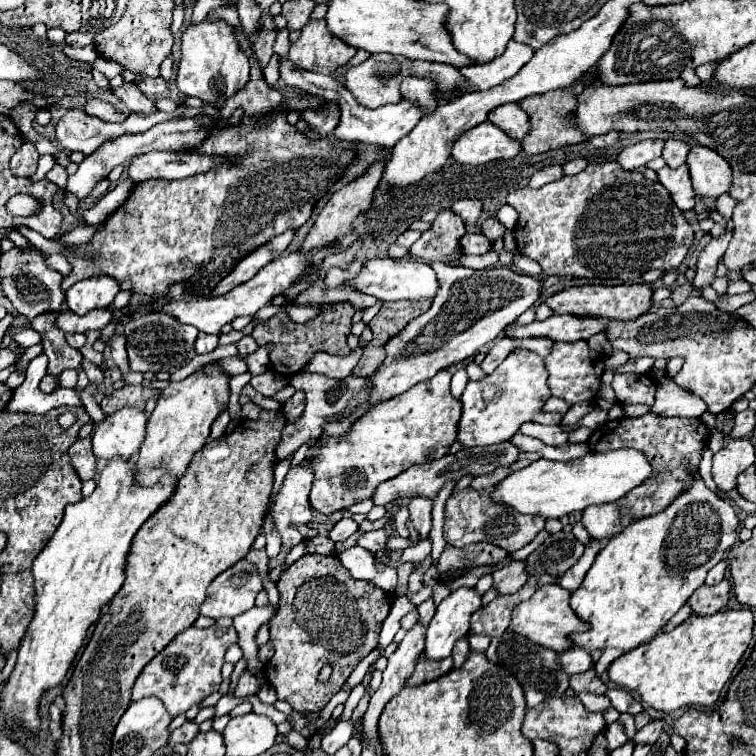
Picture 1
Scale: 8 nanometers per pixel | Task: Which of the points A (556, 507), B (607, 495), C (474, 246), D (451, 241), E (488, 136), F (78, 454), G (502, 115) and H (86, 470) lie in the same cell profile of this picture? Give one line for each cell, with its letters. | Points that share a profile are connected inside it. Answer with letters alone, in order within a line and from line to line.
A B
C
D
E
F H
G

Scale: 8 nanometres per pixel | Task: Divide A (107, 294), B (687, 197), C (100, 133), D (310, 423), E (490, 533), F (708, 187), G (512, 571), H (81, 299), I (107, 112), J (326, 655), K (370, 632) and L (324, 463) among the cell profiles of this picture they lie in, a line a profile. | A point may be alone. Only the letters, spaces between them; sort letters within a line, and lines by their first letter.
A H
B
C
D
E
F
G
I
J K
L

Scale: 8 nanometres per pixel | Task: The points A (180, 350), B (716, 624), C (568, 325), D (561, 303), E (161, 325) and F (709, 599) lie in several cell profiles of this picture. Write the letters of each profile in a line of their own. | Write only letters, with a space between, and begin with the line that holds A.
A E
B
C
D
F

